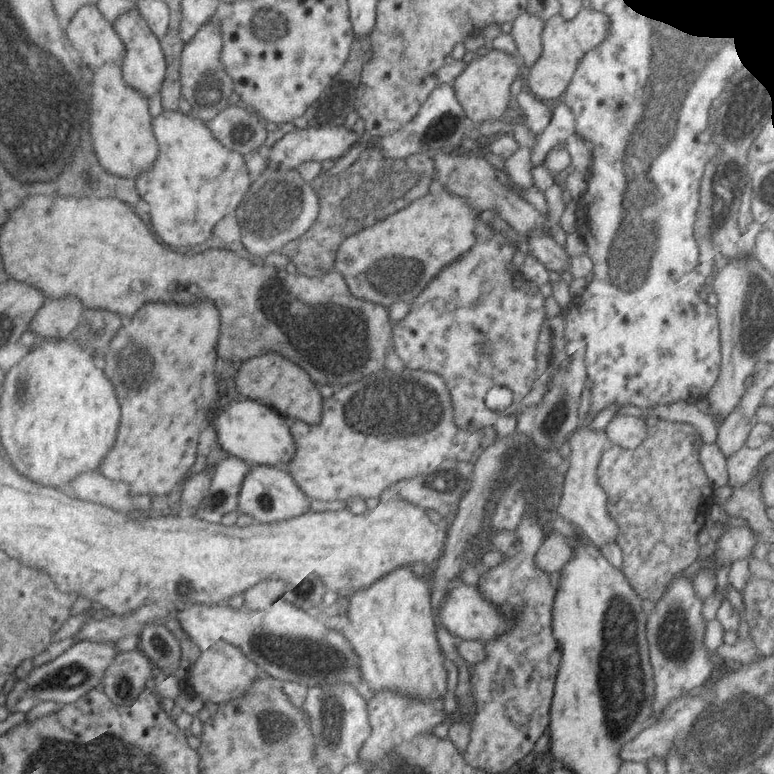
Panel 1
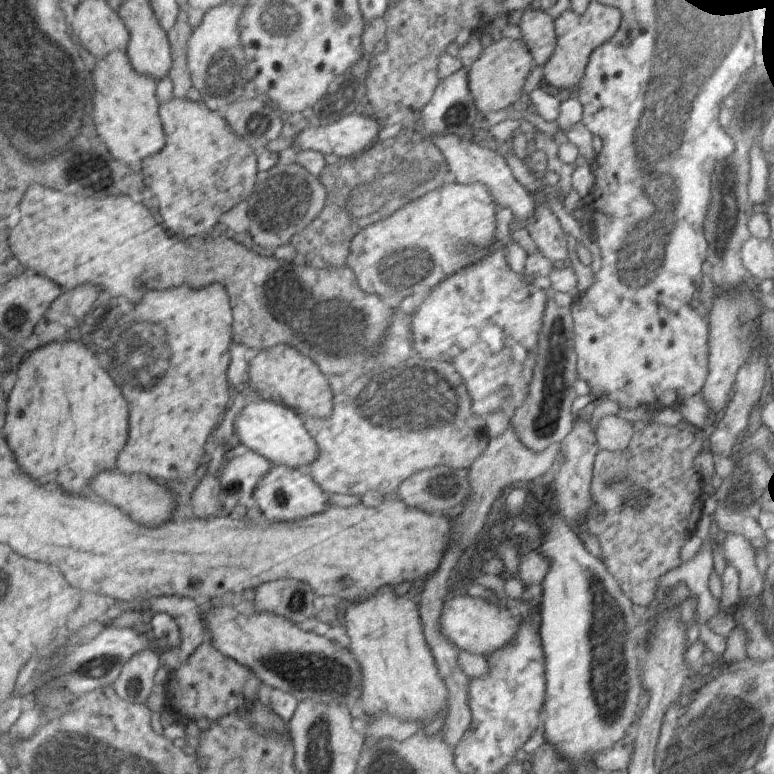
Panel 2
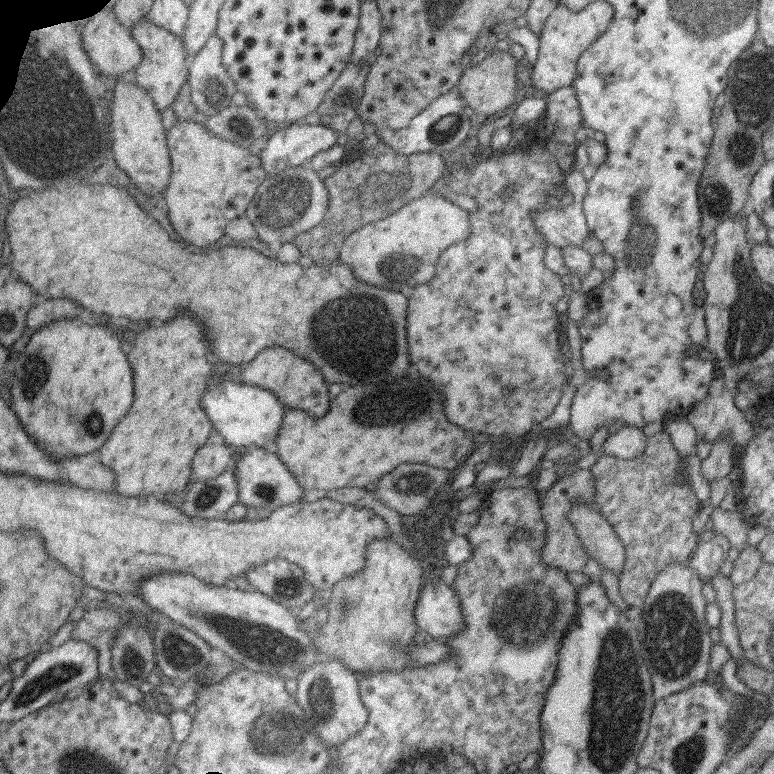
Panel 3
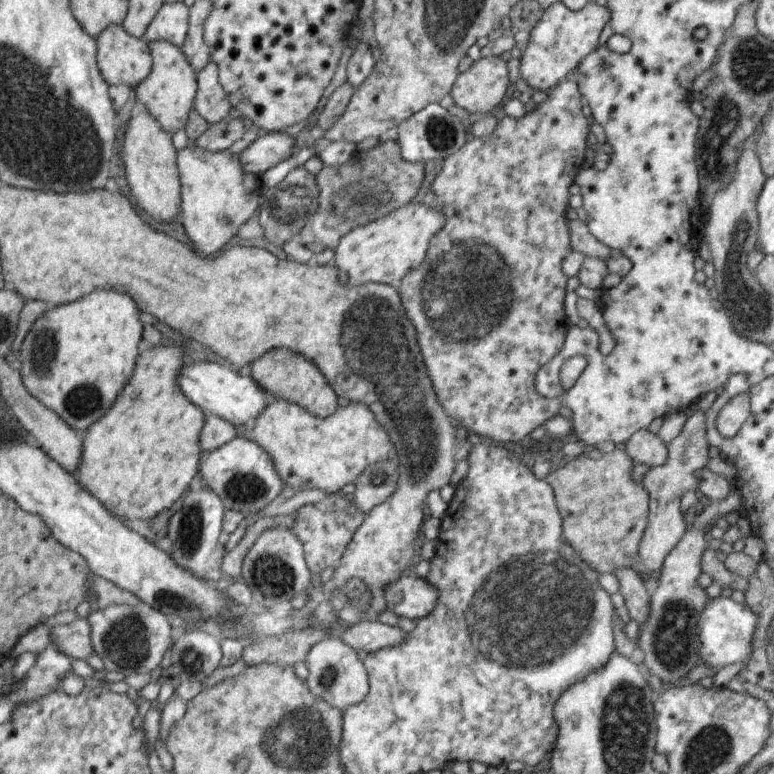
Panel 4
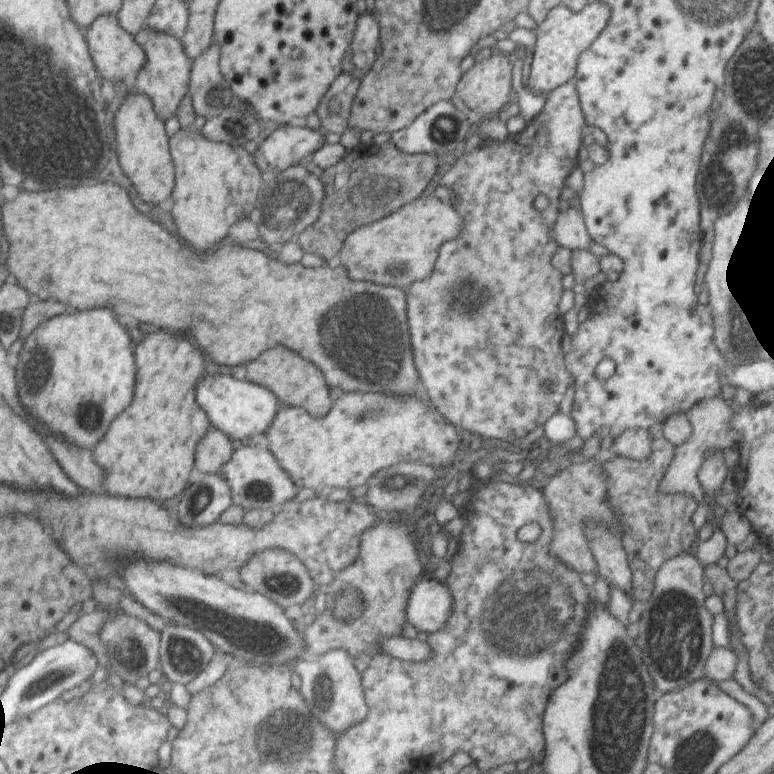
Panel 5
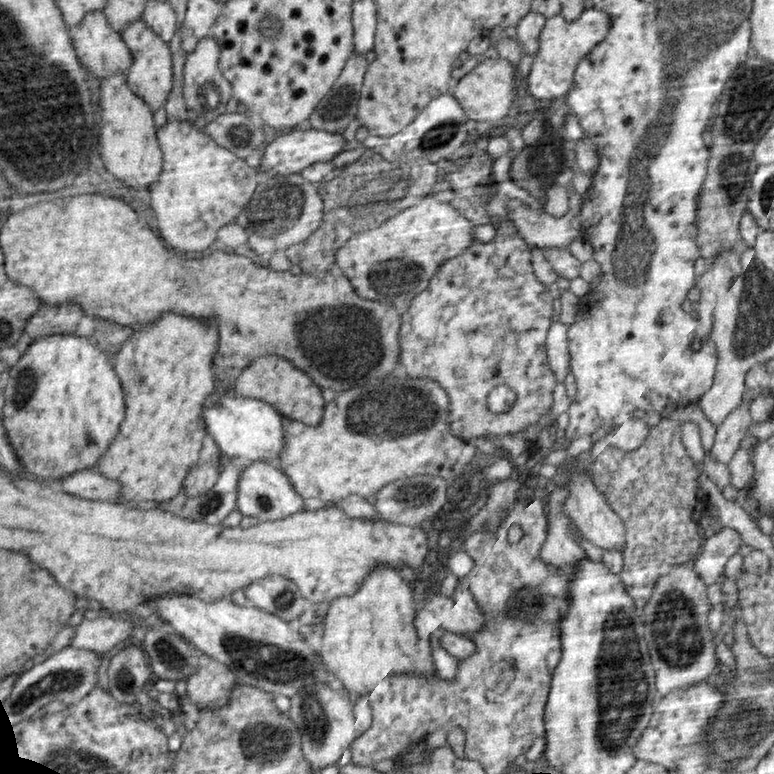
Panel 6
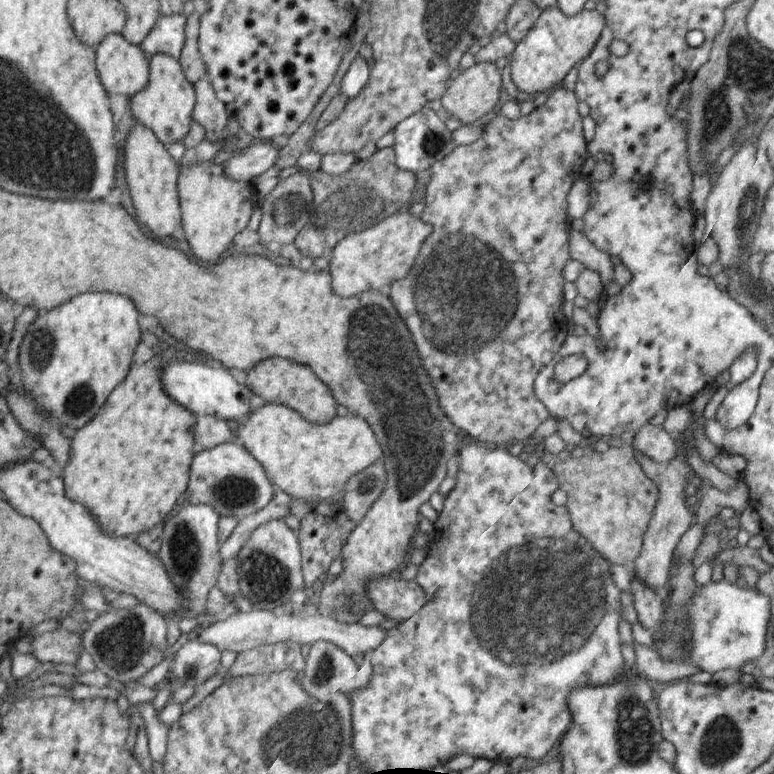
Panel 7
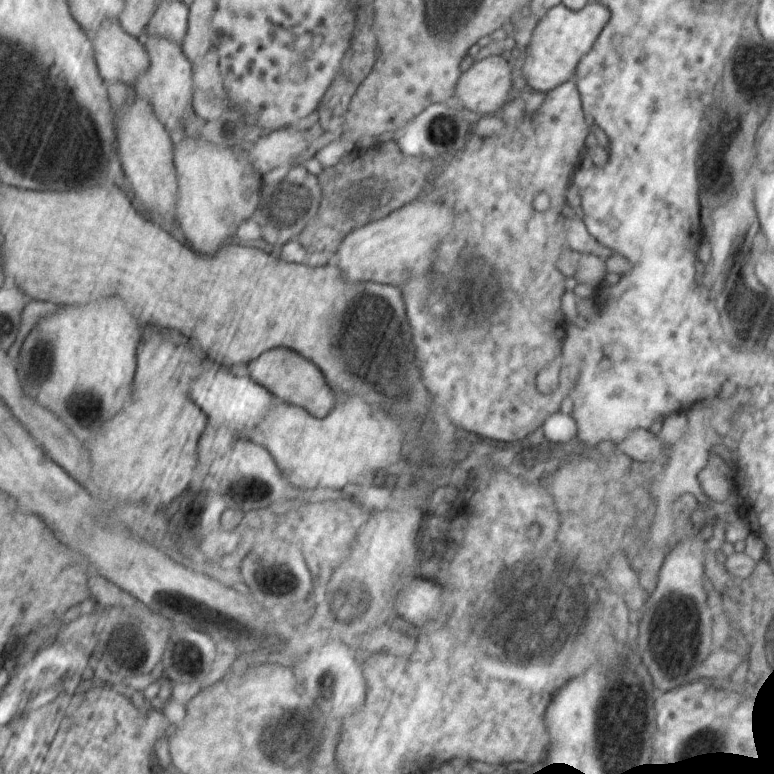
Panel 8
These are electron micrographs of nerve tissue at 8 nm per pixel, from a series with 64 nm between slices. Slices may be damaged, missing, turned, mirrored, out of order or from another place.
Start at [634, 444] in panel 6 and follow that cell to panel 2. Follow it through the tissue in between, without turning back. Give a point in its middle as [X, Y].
[614, 433]

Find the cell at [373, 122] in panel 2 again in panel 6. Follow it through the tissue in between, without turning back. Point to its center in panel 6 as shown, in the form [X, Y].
[290, 154]

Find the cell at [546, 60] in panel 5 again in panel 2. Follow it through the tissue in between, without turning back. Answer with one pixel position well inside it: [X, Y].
[578, 35]

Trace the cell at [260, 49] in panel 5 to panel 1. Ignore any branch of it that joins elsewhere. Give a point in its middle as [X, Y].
[282, 50]

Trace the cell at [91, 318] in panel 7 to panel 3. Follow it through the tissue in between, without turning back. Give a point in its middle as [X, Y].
[73, 384]

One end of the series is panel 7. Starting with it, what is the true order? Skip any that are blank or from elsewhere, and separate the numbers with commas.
7, 4, 8, 5, 3, 6, 1, 2

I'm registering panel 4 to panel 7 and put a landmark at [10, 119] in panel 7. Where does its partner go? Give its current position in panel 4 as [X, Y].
[15, 113]

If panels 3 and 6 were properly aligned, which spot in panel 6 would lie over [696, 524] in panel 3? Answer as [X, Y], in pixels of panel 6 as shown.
[703, 515]

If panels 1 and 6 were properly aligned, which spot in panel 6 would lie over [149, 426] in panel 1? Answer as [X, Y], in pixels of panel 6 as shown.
[152, 428]

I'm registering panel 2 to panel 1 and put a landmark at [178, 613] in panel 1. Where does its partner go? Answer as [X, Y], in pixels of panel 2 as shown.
[188, 606]

